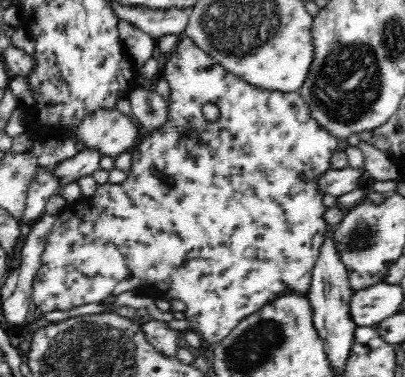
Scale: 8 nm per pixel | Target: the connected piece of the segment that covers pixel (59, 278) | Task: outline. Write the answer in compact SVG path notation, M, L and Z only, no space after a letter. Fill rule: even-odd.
M187 36L178 42L176 49L170 54L162 76L170 86L167 122L151 134L143 132L138 146L131 151L131 171L125 181L121 184L105 183L99 186L94 196L88 199L80 198L77 203L66 205L56 215L49 234L45 236L45 246L41 250L41 266L31 284L31 300L42 313L71 310L81 304L102 302L109 294L117 296L127 290L153 299L183 300L187 304L186 315L191 318L191 328L209 344L215 344L221 342L241 320L256 313L277 297L287 293L307 296L321 244L325 240L327 230L331 228L323 219L327 207L323 205L324 194L317 189L315 178L331 169L329 160L338 150L339 139L321 128L309 115L309 105L303 101L298 91L286 93L253 87L211 59ZM207 103L215 104L219 108L217 120L209 121L201 113L201 106ZM301 174L306 175L308 181L301 180Z

